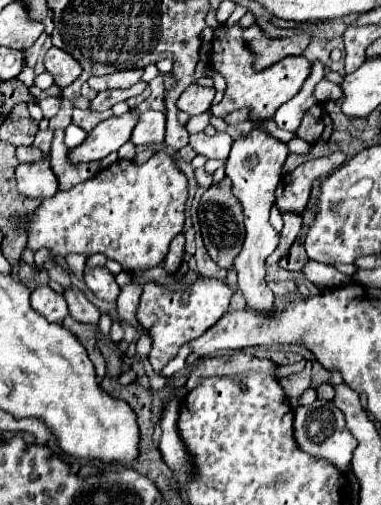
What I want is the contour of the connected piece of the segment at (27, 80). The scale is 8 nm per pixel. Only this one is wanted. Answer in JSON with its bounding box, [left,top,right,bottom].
[17,50,35,86]

